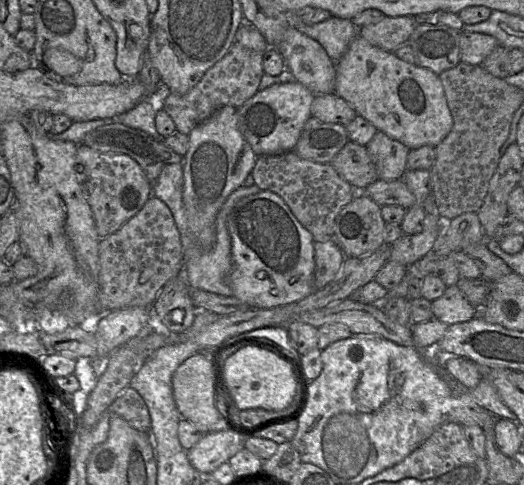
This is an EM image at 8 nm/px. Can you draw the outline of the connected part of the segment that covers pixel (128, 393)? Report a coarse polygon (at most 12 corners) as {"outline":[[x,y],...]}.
{"outline":[[127,387],[109,406],[111,415],[150,432],[141,395]]}

